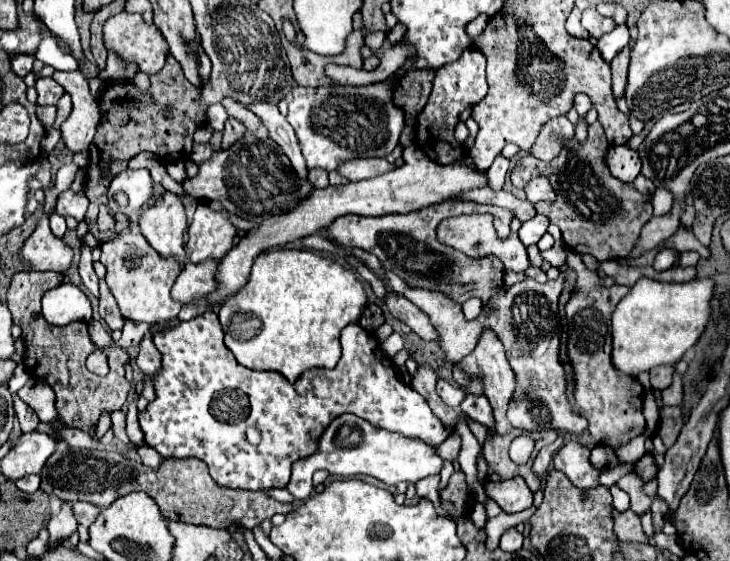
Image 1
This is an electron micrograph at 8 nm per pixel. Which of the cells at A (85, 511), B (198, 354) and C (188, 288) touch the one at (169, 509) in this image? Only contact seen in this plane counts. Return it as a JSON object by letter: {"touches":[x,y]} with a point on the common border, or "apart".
{"A":{"touches":[89,502]},"B":{"touches":[211,475]},"C":"apart"}

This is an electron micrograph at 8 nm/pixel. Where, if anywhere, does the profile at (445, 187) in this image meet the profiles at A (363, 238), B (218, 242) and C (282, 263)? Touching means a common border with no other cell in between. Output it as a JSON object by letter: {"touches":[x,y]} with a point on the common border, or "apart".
{"A":{"touches":[390,213]},"B":{"touches":[229,251]},"C":{"touches":[250,271]}}

